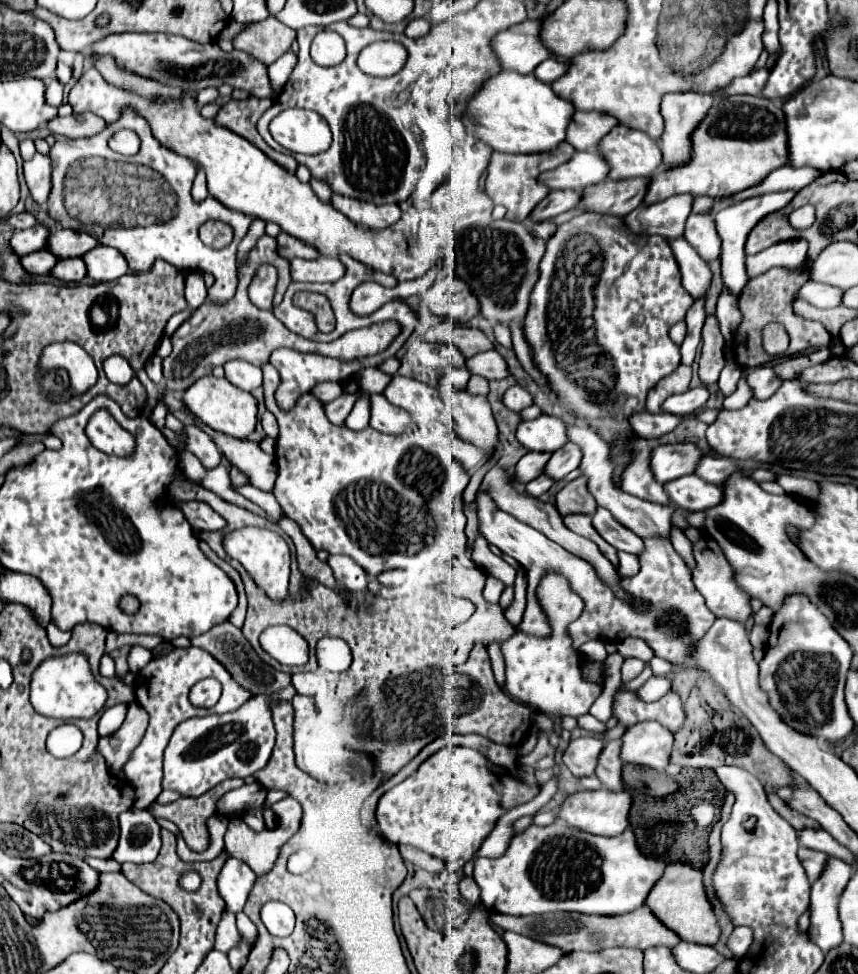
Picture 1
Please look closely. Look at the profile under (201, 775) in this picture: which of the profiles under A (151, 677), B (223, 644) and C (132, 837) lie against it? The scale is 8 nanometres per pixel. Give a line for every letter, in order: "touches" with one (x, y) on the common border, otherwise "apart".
A: touches (185, 720)
B: touches (272, 693)
C: apart

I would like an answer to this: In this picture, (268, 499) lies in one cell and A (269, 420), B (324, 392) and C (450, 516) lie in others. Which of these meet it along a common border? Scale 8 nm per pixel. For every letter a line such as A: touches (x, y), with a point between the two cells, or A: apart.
A: apart
B: apart
C: touches (279, 504)

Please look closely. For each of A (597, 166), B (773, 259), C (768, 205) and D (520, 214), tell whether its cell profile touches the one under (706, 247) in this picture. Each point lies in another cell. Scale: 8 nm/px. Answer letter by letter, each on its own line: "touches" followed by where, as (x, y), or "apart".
A: apart
B: apart
C: touches (717, 233)
D: apart

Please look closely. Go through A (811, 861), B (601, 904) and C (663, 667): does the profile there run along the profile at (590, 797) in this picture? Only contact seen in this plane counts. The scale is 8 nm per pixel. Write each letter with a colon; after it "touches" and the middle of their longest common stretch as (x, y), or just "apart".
A: apart
B: touches (591, 832)
C: apart

